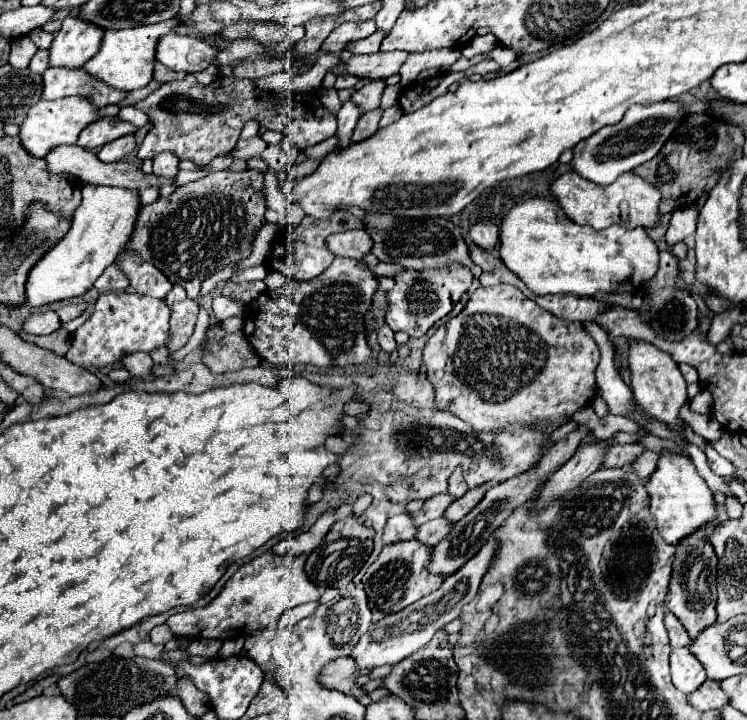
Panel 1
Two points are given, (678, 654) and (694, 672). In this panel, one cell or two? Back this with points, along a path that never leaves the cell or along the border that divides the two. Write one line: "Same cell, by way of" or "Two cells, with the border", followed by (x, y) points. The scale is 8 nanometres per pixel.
Same cell, by way of (687, 663)

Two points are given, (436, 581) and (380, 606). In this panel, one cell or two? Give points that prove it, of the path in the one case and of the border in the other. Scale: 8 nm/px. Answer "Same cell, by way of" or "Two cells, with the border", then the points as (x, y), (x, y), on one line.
Same cell, by way of (396, 606)

